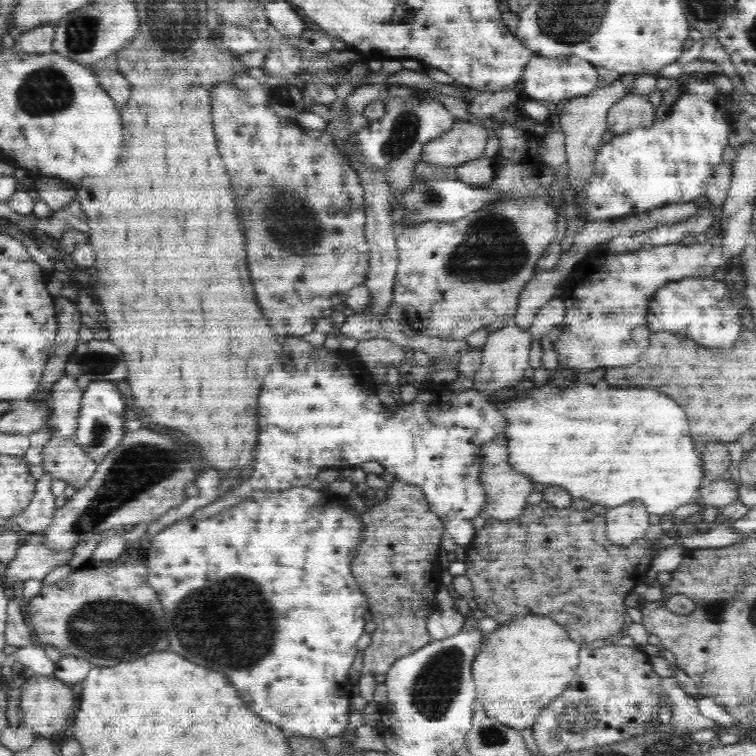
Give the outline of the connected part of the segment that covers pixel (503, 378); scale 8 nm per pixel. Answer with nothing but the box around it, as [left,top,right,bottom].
[474,324,532,395]

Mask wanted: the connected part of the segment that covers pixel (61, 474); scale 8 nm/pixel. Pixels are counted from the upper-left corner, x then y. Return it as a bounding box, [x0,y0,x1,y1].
[42,436,97,488]

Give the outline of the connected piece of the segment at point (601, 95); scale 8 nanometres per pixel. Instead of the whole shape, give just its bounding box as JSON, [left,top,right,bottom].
[553,73,636,196]

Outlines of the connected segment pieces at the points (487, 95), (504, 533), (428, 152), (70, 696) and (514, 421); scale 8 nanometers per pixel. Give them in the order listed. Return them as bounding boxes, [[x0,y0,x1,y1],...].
[[467,83,522,118],[463,500,654,646],[423,122,488,166],[20,674,76,739],[500,383,704,516]]

